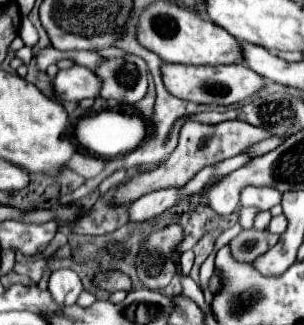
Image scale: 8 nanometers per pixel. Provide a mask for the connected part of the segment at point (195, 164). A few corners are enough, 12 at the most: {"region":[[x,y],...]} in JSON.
{"region":[[186,121],[174,153],[116,203],[186,185],[202,167],[270,137],[244,121]]}

